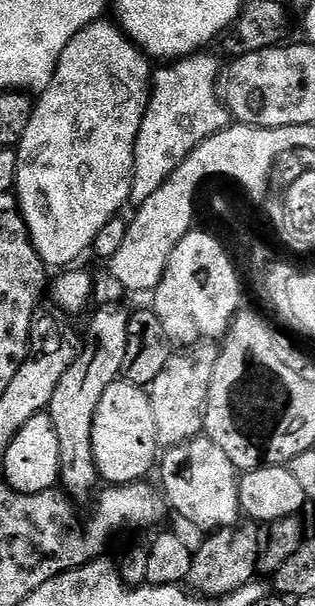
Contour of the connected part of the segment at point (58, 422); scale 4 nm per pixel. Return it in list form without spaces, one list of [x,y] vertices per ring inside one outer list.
[[[101,307],[96,310],[98,313],[89,321],[89,330],[84,330],[82,351],[75,359],[75,363],[67,367],[67,375],[59,379],[59,387],[55,387],[55,395],[51,395],[51,403],[47,410],[51,424],[55,427],[55,436],[59,438],[59,485],[78,503],[84,503],[85,500],[88,502],[99,485],[91,431],[95,427],[95,411],[99,411],[99,403],[107,392],[107,387],[111,387],[111,383],[118,381],[125,367],[131,317],[123,310],[124,308],[121,307]]]

